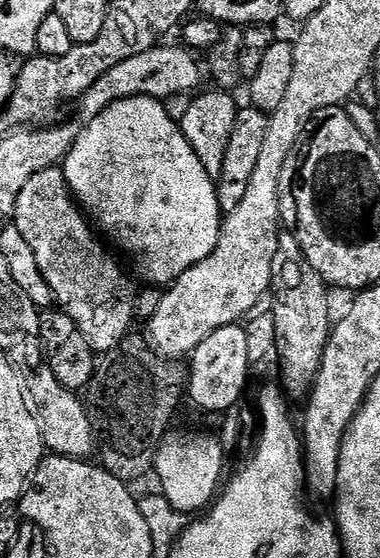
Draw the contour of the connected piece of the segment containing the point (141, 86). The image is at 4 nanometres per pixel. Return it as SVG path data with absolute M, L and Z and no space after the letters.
M177 45L178 47L150 47L147 46L143 51L140 53L136 53L132 57L128 57L124 61L120 61L115 67L111 68L110 71L107 71L105 75L99 76L97 81L91 85L90 90L87 91L84 95L84 101L86 101L87 105L91 107L91 112L97 113L102 110L103 107L107 106L107 104L114 103L117 99L127 99L129 96L132 95L150 95L154 99L161 99L163 101L169 100L169 95L182 95L185 93L185 91L193 92L195 88L194 86L197 85L198 82L202 79L202 69L204 73L204 67L202 64L202 67L200 64L198 64L199 56L195 54L193 50L187 49L185 46Z

